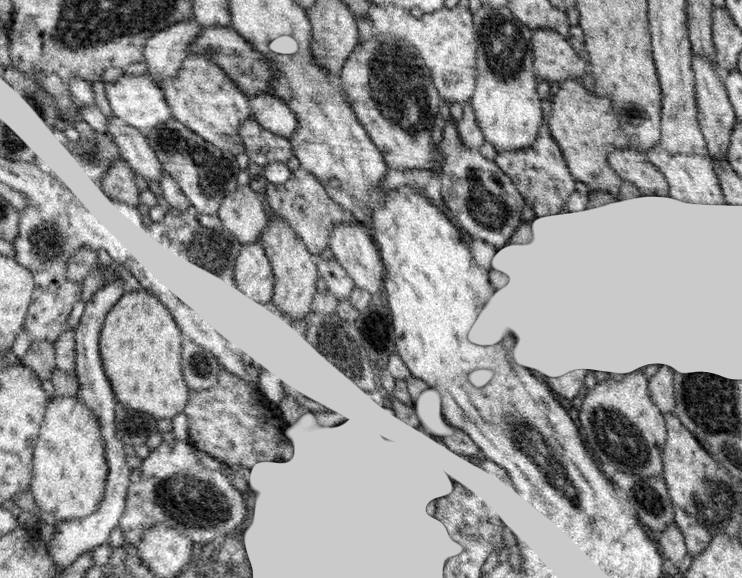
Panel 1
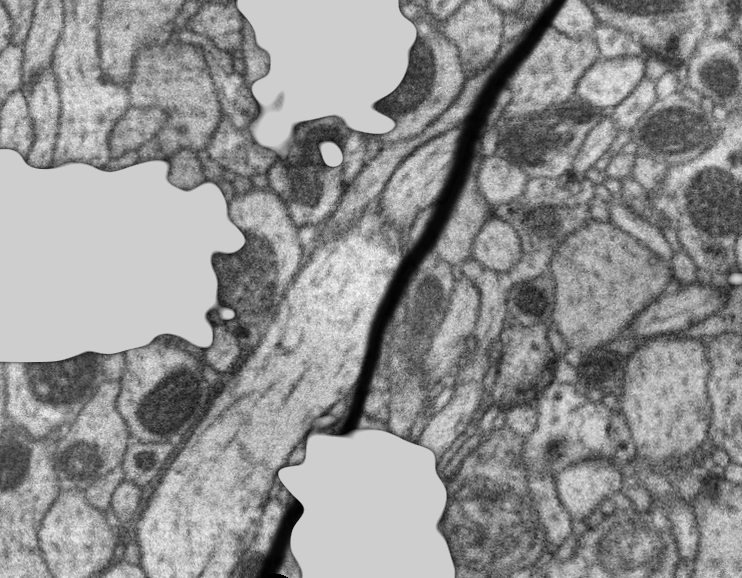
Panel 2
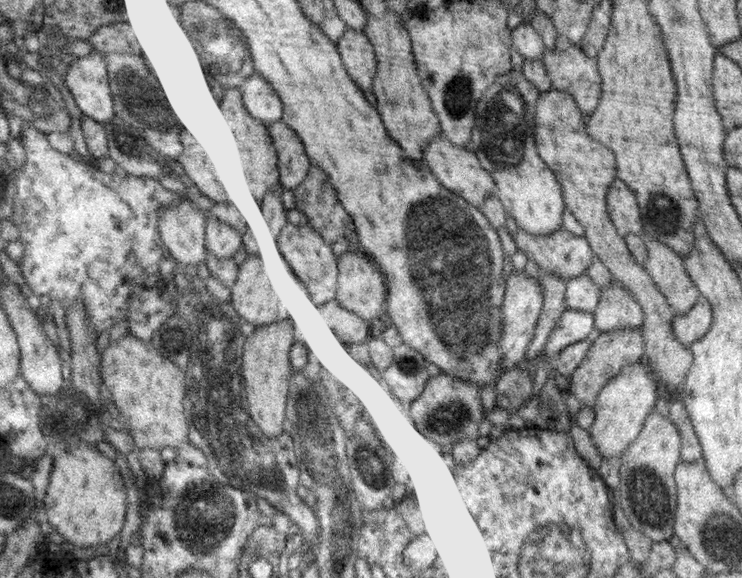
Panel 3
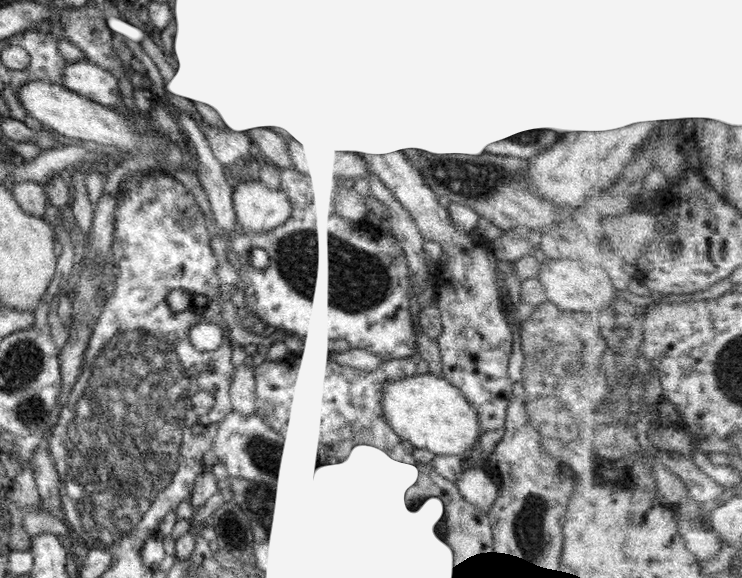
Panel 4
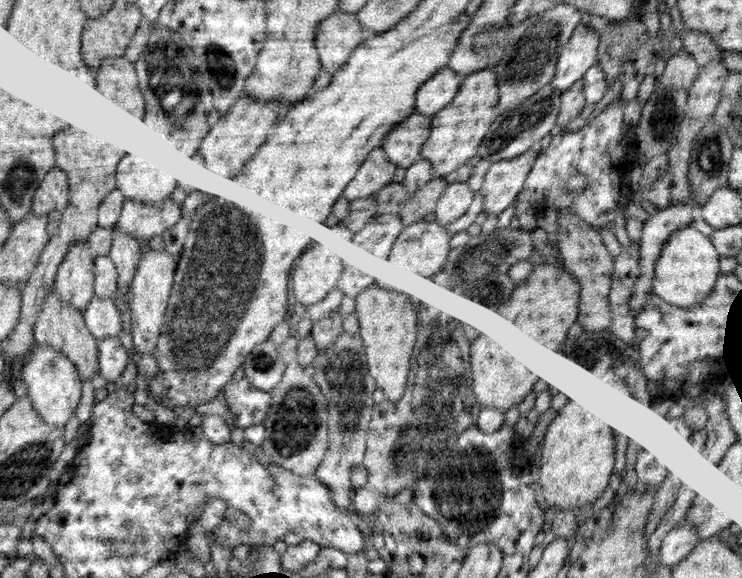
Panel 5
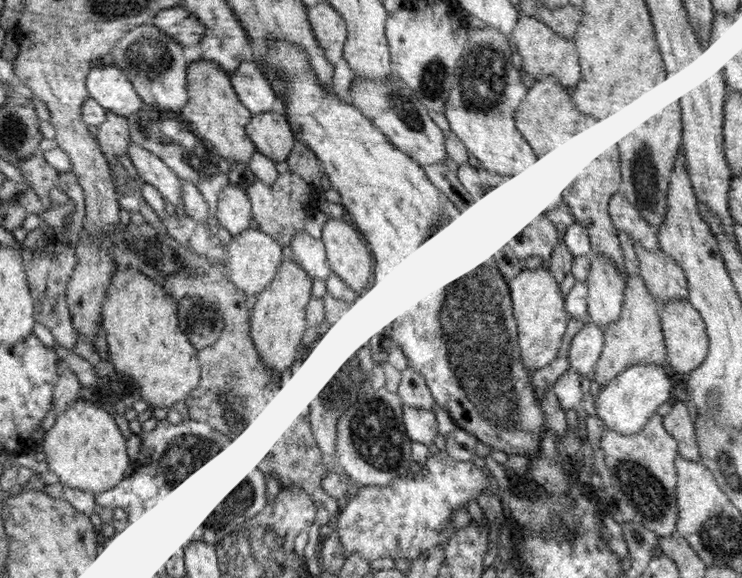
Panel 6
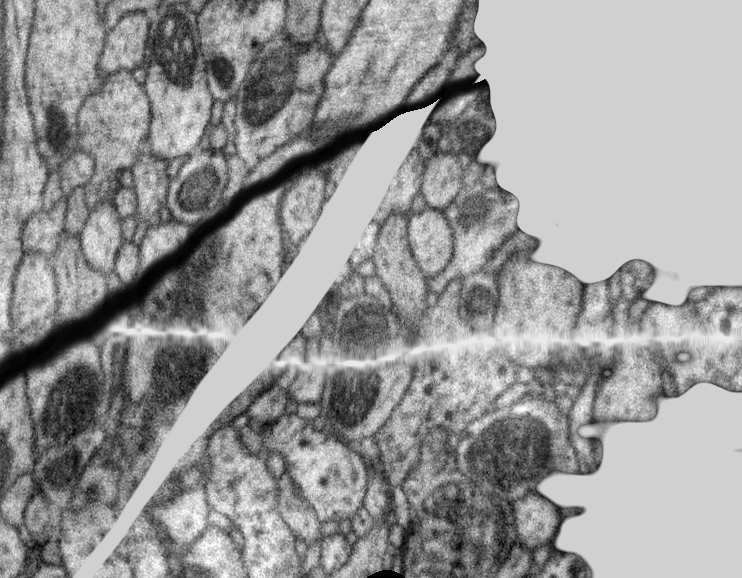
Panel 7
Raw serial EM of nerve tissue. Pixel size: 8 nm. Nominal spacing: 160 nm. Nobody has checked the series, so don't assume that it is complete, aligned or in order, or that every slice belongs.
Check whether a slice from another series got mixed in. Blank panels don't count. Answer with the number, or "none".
4

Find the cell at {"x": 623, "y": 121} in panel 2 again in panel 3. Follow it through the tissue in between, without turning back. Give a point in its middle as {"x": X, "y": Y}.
{"x": 181, "y": 226}

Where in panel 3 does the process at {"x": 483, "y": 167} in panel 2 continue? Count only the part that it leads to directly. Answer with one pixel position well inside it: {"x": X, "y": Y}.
{"x": 222, "y": 241}

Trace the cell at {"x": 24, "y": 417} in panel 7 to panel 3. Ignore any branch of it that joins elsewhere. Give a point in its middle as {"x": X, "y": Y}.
{"x": 707, "y": 521}

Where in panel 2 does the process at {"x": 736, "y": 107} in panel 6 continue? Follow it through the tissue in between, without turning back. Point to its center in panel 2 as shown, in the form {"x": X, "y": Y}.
{"x": 16, "y": 132}

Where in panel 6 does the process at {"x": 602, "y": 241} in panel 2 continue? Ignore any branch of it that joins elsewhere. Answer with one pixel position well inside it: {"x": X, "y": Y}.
{"x": 140, "y": 321}

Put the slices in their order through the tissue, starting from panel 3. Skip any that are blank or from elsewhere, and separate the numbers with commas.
3, 5, 6, 7, 1, 2

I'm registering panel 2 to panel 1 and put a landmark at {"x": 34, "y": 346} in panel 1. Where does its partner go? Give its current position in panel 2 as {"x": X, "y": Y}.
{"x": 724, "y": 296}

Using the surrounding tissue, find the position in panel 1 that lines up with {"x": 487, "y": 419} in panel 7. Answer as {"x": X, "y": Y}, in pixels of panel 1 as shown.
{"x": 212, "y": 475}

